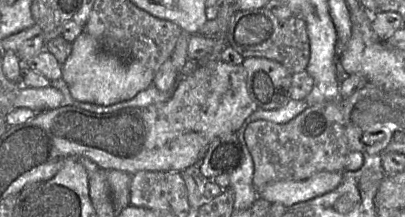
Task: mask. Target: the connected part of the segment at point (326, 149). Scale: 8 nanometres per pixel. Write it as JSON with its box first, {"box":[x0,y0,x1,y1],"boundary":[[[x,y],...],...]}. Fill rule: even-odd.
{"box":[244,101,363,193],"boundary":[[[325,101],[308,106],[288,123],[277,124],[265,120],[250,123],[244,138],[253,158],[253,186],[257,193],[266,185],[276,181],[302,181],[322,171],[343,173],[360,169],[363,164],[363,155],[359,151],[351,150],[348,146],[343,112],[342,102]]]}

